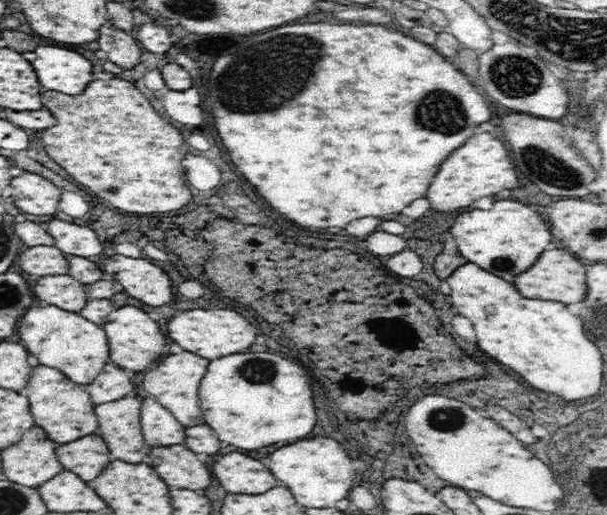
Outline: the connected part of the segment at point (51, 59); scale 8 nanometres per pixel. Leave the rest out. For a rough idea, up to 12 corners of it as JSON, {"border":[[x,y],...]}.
{"border":[[36,47],[44,89],[80,95],[94,75],[80,53]]}

